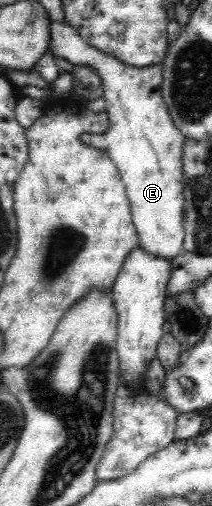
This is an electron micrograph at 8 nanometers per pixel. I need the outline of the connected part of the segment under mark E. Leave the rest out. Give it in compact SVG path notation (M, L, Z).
M50 19L50 47L49 51L54 59L64 58L73 66L90 66L100 76L105 99L105 110L108 113L109 126L102 133L84 133L82 141L96 149L104 151L117 166L121 176L127 198L131 207L131 216L137 231L139 247L155 259L165 259L171 263L184 250L184 196L183 196L183 147L186 138L172 123L167 105L161 94L162 65L152 64L148 67L134 67L122 63L96 47L88 46L81 35L66 23Z

